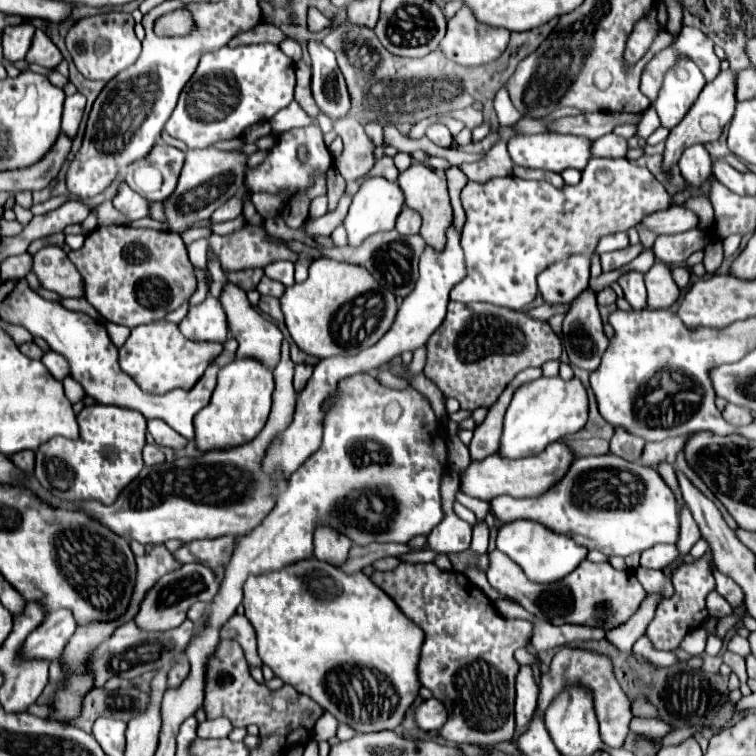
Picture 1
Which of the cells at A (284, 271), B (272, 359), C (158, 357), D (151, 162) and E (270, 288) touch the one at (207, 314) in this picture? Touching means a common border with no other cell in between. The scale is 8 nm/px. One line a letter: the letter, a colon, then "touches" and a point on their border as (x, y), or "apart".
A: apart
B: touches (226, 316)
C: touches (195, 340)
D: apart
E: apart

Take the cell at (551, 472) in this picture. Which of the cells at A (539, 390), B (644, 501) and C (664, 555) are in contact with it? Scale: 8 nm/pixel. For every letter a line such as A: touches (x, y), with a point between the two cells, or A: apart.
A: touches (526, 455)
B: touches (534, 496)
C: apart

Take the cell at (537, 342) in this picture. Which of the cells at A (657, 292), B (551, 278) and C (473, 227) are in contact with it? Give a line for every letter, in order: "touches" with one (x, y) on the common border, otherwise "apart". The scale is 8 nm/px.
A: apart
B: apart
C: touches (471, 302)

